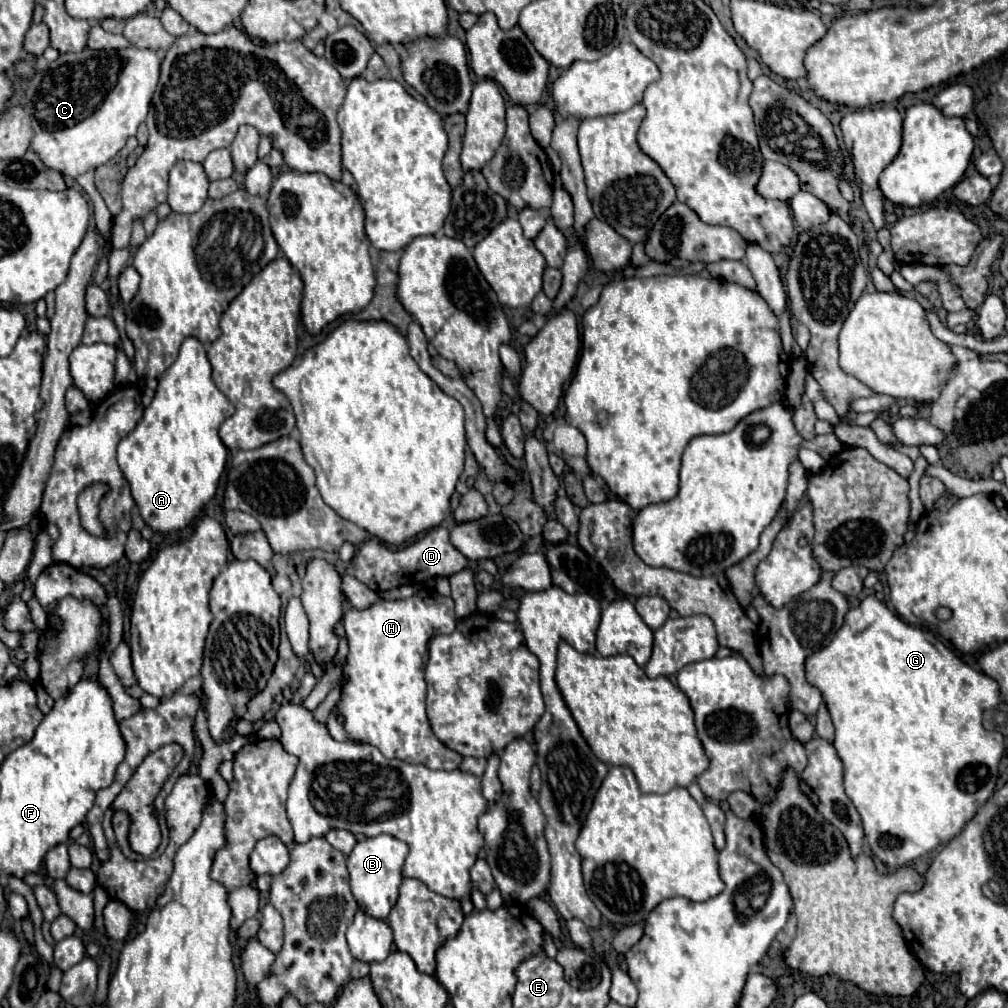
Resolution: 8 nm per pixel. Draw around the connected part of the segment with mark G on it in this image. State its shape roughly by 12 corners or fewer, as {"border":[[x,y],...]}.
{"border":[[876,597],[808,657],[886,867],[994,793],[994,679]]}

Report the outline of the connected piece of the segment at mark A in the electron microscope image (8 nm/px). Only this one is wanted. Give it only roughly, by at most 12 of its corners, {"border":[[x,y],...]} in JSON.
{"border":[[184,339],[118,445],[140,517],[180,533],[216,495],[234,407]]}

